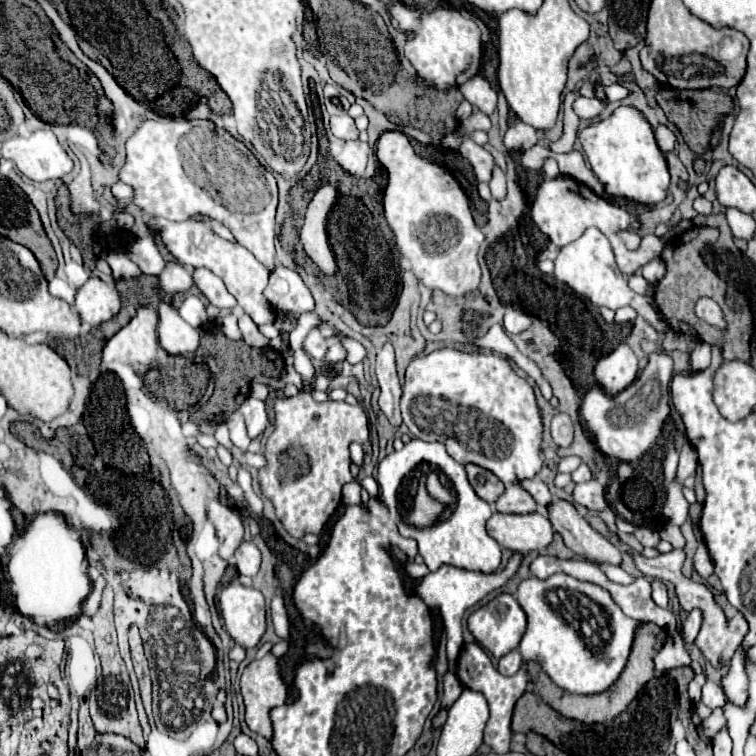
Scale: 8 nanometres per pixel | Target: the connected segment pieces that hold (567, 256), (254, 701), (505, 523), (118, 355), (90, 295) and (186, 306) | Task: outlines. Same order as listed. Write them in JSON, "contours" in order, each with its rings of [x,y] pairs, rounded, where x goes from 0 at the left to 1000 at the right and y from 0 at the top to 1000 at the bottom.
{"contours":[[[[778,302],[765,317],[754,320],[754,325],[741,328],[741,336],[735,341],[733,368],[751,376],[762,389],[778,394],[791,407],[802,405],[807,410],[817,410],[823,405],[836,405],[868,437],[886,437],[884,429],[878,426],[878,421],[873,418],[873,413],[868,413],[865,397],[854,394],[854,392],[847,392],[828,378],[828,368],[812,347],[807,320],[796,307],[791,307],[791,302]]],[[[352,865],[347,873],[331,876],[320,889],[317,910],[320,910],[320,921],[323,921],[323,934],[325,934],[325,958],[328,958],[328,963],[347,971],[349,976],[357,976],[360,960],[357,960],[354,942],[362,934],[373,934],[376,926],[378,926],[378,905],[370,897],[368,873],[360,865]]],[[[653,677],[643,693],[646,706],[677,730],[717,728],[730,717],[730,696],[714,677],[701,680],[661,680]]],[[[185,405],[183,410],[180,410],[180,418],[164,431],[164,434],[159,434],[143,452],[140,452],[140,458],[138,458],[138,463],[135,463],[134,472],[134,488],[135,481],[157,481],[159,479],[167,481],[190,481],[190,484],[198,484],[204,476],[206,476],[206,466],[209,466],[209,442],[206,442],[206,429],[209,429],[209,413],[204,410],[204,407],[198,407],[198,405]]],[[[122,365],[108,381],[103,381],[98,407],[111,426],[130,431],[156,415],[159,389],[148,373],[138,373]]],[[[249,392],[249,394],[241,399],[241,405],[238,405],[235,413],[238,413],[238,418],[241,418],[249,429],[254,429],[254,431],[259,431],[259,434],[275,426],[275,421],[272,421],[272,407],[270,407],[270,402],[265,399],[262,392]]]]}

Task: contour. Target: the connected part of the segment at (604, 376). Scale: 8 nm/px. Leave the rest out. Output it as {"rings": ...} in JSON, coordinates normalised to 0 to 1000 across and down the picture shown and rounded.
{"rings":[[[820,455],[812,466],[796,471],[786,484],[788,508],[804,521],[815,524],[817,519],[828,516],[844,497],[844,474],[828,458]]]}

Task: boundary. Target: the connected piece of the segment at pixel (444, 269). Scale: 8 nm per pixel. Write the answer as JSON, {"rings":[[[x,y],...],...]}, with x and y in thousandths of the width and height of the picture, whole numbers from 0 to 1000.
{"rings":[[[508,175],[497,190],[497,209],[513,230],[513,243],[508,249],[508,262],[505,262],[508,286],[521,307],[524,328],[534,341],[540,341],[548,365],[556,373],[561,373],[561,378],[571,384],[585,384],[587,389],[595,392],[611,392],[627,386],[635,376],[635,352],[630,336],[640,312],[624,288],[619,262],[608,249],[608,243],[585,220],[556,209],[532,175]]]}

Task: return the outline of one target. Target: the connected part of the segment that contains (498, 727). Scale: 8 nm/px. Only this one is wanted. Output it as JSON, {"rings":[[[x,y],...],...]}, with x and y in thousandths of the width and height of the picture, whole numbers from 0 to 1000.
{"rings":[[[630,849],[627,852],[619,852],[611,857],[608,868],[606,868],[606,889],[603,894],[608,897],[608,902],[624,913],[632,913],[640,918],[640,923],[646,926],[646,934],[648,934],[648,952],[643,958],[643,966],[640,966],[640,984],[646,984],[651,989],[651,995],[659,995],[659,997],[669,997],[675,992],[676,984],[676,951],[677,937],[683,931],[683,926],[693,918],[696,913],[696,894],[693,889],[685,889],[680,894],[657,894],[660,890],[657,884],[652,881],[648,869],[643,865],[642,860],[638,860]]]}

